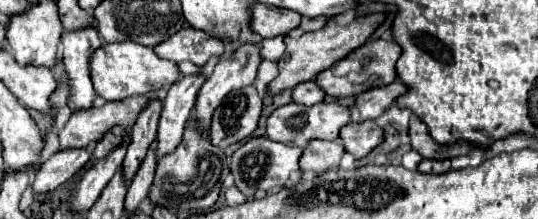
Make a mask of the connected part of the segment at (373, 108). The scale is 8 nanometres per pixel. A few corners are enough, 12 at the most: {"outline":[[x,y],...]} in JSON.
{"outline":[[394,83],[356,95],[360,119],[380,117],[406,85]]}

